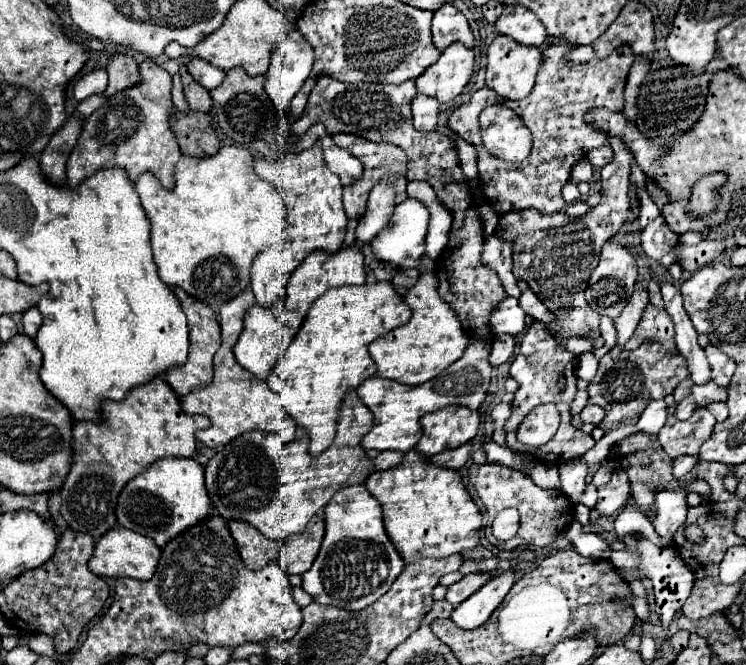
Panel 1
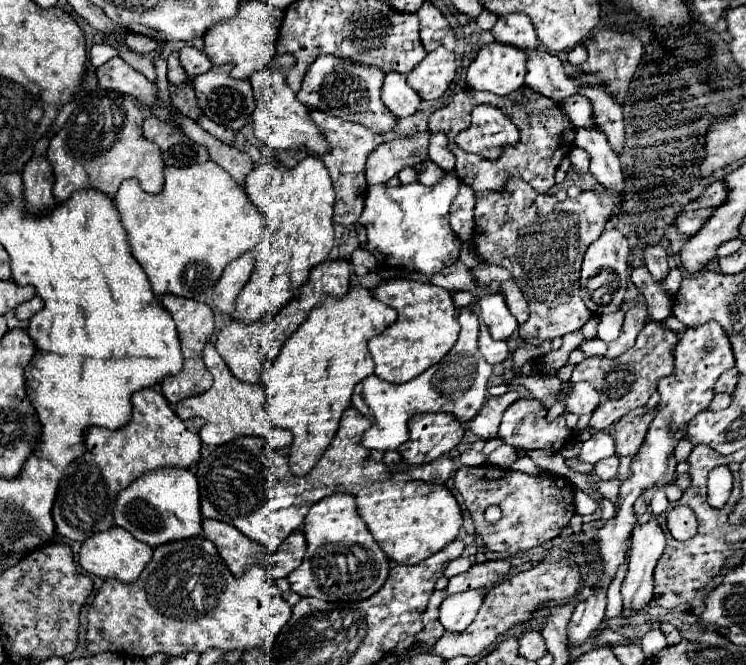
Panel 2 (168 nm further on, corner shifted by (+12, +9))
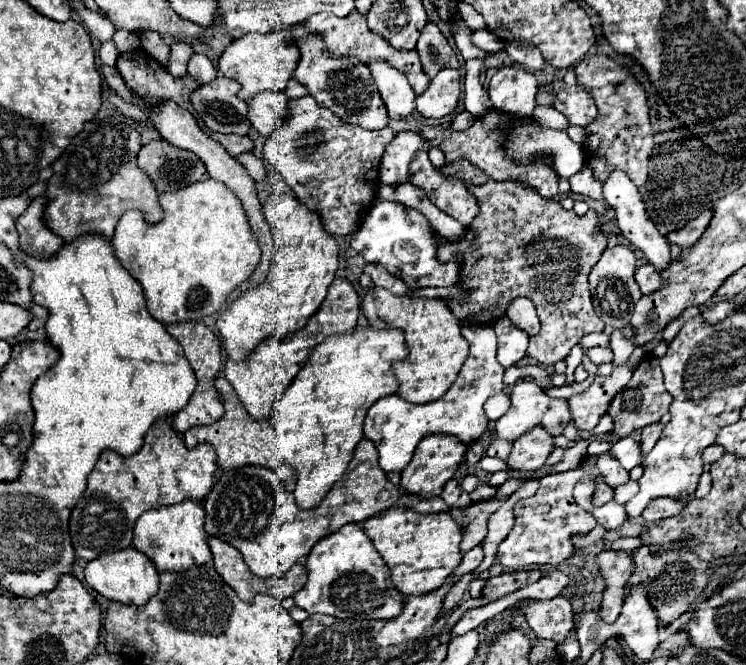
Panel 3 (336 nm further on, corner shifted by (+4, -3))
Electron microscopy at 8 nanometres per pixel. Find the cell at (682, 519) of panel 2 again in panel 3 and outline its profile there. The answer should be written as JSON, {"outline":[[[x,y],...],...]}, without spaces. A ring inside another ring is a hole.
{"outline":[[[704,472],[699,480],[697,489],[694,493],[695,498],[702,499],[704,498],[710,491],[712,487],[712,477],[709,472]]]}

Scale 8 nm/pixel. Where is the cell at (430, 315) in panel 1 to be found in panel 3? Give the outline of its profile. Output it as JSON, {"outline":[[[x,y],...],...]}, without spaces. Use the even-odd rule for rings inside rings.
{"outline":[[[372,286],[364,296],[362,310],[364,316],[380,318],[382,328],[394,326],[406,334],[408,356],[392,364],[392,374],[398,380],[396,394],[412,404],[426,404],[440,398],[468,358],[468,342],[460,334],[460,320],[452,314],[448,302],[442,298],[402,298]]]}

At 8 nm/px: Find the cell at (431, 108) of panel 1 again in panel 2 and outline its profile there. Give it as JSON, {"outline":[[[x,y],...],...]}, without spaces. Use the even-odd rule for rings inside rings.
{"outline":[[[386,72],[384,84],[382,84],[382,102],[386,108],[398,116],[410,116],[420,106],[420,96],[406,84],[406,76],[400,72]]]}

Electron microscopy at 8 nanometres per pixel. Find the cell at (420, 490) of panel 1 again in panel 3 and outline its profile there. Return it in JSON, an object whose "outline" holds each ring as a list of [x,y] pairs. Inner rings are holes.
{"outline":[[[388,508],[364,520],[362,528],[388,564],[392,582],[402,594],[426,594],[438,588],[462,560],[462,528],[450,512],[420,514],[410,508]]]}

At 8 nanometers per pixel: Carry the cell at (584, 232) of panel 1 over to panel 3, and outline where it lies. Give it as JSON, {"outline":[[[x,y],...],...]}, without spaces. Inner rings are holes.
{"outline":[[[456,160],[452,166],[444,166],[444,174],[456,174],[464,178],[468,190],[476,196],[480,214],[472,220],[470,228],[466,230],[466,236],[458,242],[446,242],[438,248],[440,262],[448,262],[458,258],[458,252],[462,254],[460,260],[460,282],[458,286],[464,290],[470,290],[468,302],[448,300],[454,314],[470,324],[478,326],[490,326],[494,324],[496,316],[502,316],[508,308],[508,304],[516,296],[526,296],[534,302],[540,318],[540,332],[530,336],[528,356],[536,362],[550,366],[558,360],[564,360],[574,344],[578,344],[586,334],[592,332],[604,332],[604,322],[594,314],[594,306],[590,300],[590,288],[588,288],[588,272],[604,252],[608,238],[598,226],[598,212],[588,210],[584,216],[578,216],[576,212],[568,212],[560,206],[558,200],[548,200],[536,194],[534,188],[514,182],[514,180],[502,180],[496,182],[488,178],[478,166],[474,166],[468,160]]]}

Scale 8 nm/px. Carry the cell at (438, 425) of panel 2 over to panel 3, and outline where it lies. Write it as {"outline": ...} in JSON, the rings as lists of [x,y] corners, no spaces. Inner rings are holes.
{"outline":[[[430,434],[424,440],[420,440],[412,462],[402,470],[400,486],[404,492],[422,494],[422,496],[438,496],[442,492],[442,486],[454,476],[460,462],[464,460],[466,444],[460,442],[456,436],[450,434]]]}

